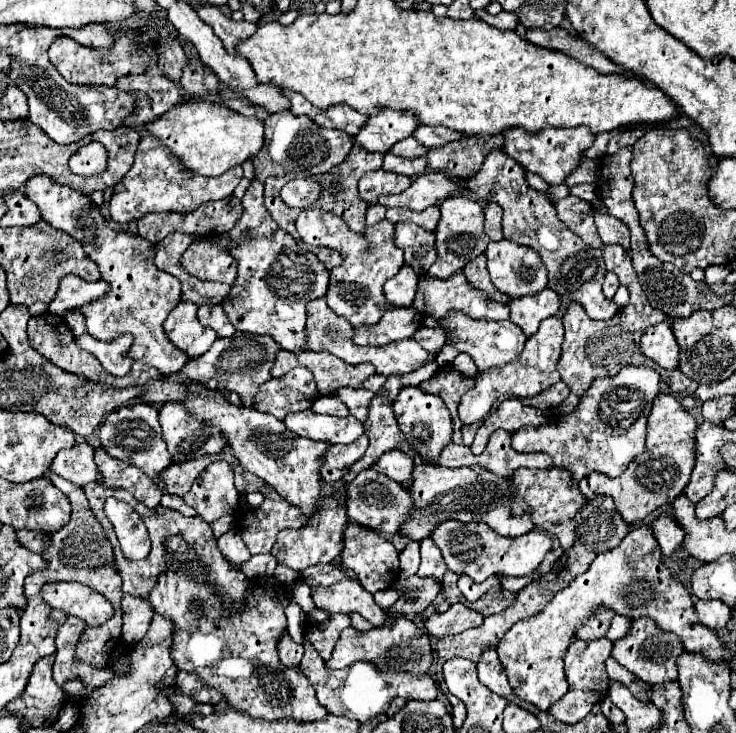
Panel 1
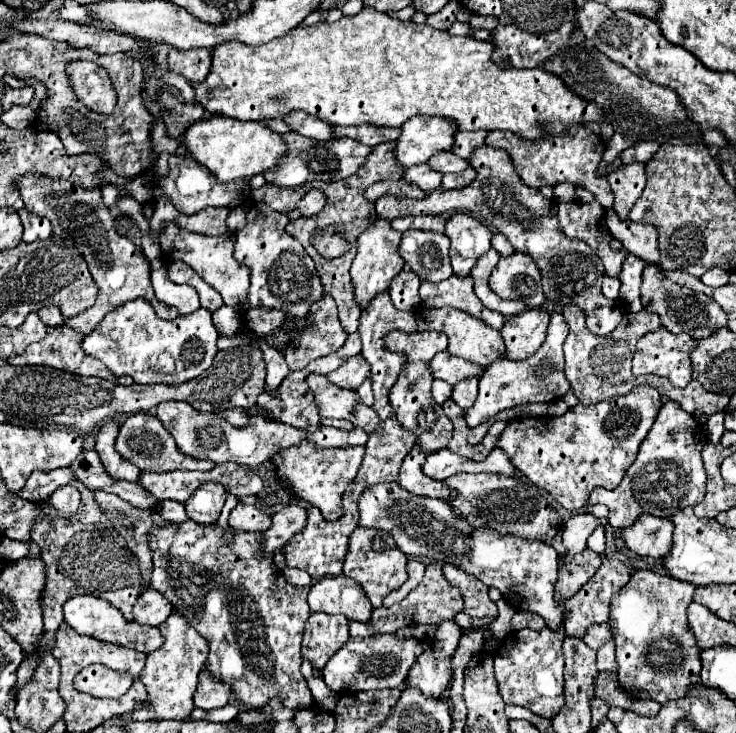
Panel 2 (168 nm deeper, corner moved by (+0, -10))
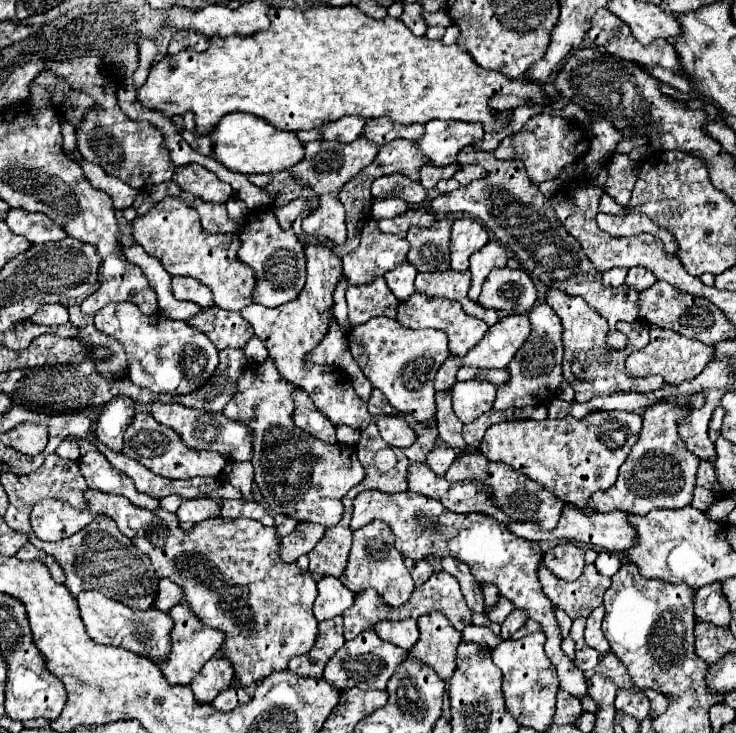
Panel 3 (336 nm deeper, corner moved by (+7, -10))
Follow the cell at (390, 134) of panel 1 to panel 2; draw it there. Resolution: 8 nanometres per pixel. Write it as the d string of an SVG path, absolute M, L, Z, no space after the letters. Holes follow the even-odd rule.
M415 116L401 126L401 136L395 140L395 158L405 168L423 164L431 154L449 150L453 134L455 126L445 118Z

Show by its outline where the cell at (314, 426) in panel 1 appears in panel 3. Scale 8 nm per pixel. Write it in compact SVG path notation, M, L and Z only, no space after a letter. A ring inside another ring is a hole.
M154 402L152 404L152 416L164 424L180 432L182 440L192 446L194 450L212 450L218 454L224 454L226 460L250 460L252 458L252 434L250 430L240 424L238 420L224 418L222 412L206 412L206 410L194 410L186 408L178 402Z

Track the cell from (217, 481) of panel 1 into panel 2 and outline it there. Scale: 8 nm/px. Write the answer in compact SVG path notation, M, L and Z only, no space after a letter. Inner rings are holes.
M207 482L195 490L195 494L185 502L187 516L199 524L215 524L229 492L219 482Z

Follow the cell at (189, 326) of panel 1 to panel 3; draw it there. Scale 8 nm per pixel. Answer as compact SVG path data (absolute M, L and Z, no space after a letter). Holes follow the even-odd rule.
M108 304L94 316L94 324L104 334L122 342L128 356L128 378L152 392L172 396L196 392L218 366L216 346L182 320L170 320L162 314L146 316L132 304Z

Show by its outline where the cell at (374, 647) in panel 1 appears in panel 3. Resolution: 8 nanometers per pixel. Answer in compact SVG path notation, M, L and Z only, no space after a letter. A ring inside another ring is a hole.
M374 630L362 632L358 634L354 640L348 640L332 658L332 662L328 662L326 670L324 670L324 678L328 678L328 682L332 682L338 690L350 690L350 688L376 688L382 690L386 688L390 676L396 670L396 664L402 662L402 658L406 658L406 650L398 648L392 642L386 642L382 638L378 638L378 634Z

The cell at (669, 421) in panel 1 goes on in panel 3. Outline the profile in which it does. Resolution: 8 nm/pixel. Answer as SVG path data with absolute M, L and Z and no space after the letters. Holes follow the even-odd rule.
M658 402L642 414L644 426L638 442L632 446L626 462L620 466L616 484L608 492L592 494L590 508L598 512L622 510L628 514L648 514L652 508L684 508L692 502L696 470L700 460L686 450L678 436L678 422L688 418L688 408Z

